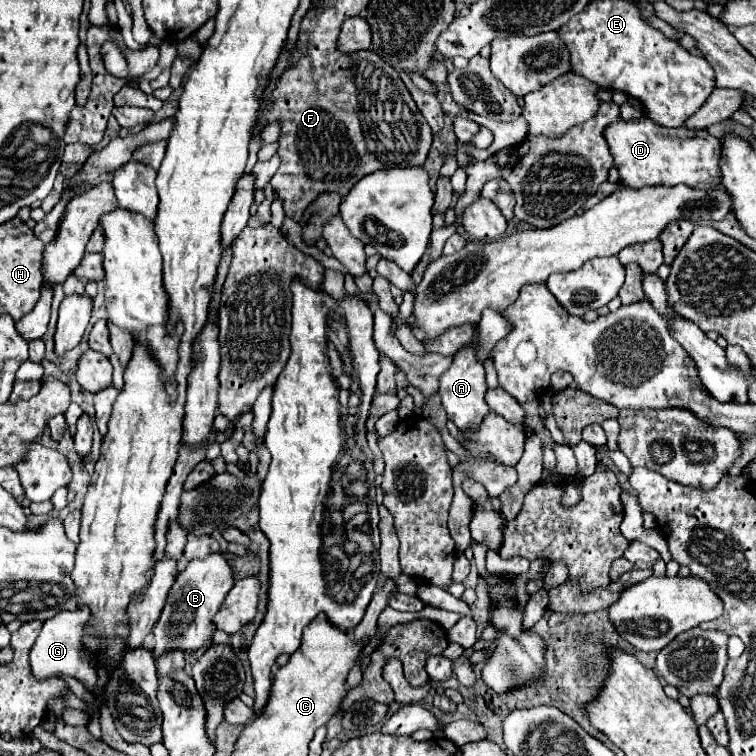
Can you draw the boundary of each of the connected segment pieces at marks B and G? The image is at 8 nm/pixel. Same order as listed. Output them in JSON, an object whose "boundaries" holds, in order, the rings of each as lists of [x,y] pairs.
{"boundaries":[[[[211,552],[205,558],[193,558],[187,562],[187,566],[177,574],[175,584],[171,586],[167,594],[165,608],[161,612],[159,622],[155,624],[153,636],[155,636],[155,650],[153,656],[163,654],[169,648],[183,648],[185,652],[201,648],[203,644],[209,644],[215,626],[213,616],[217,614],[217,608],[221,608],[227,592],[233,588],[233,570],[227,564],[225,556],[219,552]]],[[[59,612],[57,616],[45,620],[43,630],[31,650],[31,672],[39,678],[53,678],[59,674],[71,676],[79,680],[81,684],[93,688],[97,682],[97,662],[81,658],[81,632],[77,628],[83,628],[83,622],[89,618],[87,612]]]]}

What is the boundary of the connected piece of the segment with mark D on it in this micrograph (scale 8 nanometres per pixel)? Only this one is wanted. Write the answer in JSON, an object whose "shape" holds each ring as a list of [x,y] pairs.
{"shape":[[[649,118],[637,122],[617,120],[605,130],[605,140],[613,152],[615,166],[619,168],[621,182],[629,188],[643,186],[677,186],[685,184],[689,188],[709,190],[721,184],[721,142],[707,132],[689,132],[685,128],[661,128]]]}

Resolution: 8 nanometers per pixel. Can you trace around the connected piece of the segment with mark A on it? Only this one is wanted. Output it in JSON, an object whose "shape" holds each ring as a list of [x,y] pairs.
{"shape":[[[463,346],[461,350],[457,350],[457,354],[453,354],[453,362],[449,370],[445,370],[439,378],[439,396],[441,396],[443,408],[447,410],[449,420],[453,420],[459,430],[465,430],[465,428],[473,430],[489,412],[485,404],[485,388],[487,384],[485,384],[483,362],[477,360],[473,346]]]}

